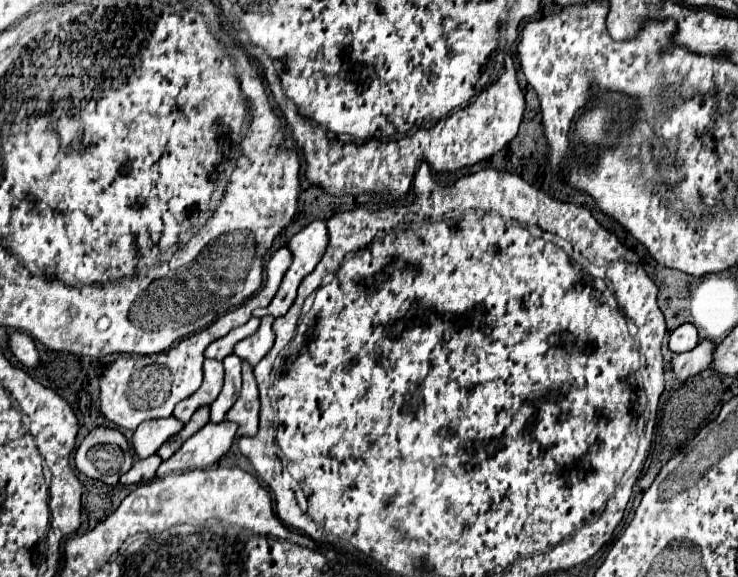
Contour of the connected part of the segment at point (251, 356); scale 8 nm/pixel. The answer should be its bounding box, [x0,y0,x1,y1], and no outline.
[235,316,275,366]

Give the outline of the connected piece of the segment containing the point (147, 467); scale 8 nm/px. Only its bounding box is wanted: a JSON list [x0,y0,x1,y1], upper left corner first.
[121,454,163,484]

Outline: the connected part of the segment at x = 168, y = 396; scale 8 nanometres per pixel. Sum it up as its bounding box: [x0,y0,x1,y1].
[101,246,291,430]

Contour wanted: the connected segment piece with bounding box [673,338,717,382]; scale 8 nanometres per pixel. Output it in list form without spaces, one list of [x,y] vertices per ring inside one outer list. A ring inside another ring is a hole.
[[[703,338],[691,352],[675,354],[673,356],[673,370],[675,370],[677,378],[683,382],[689,376],[695,376],[697,372],[705,370],[713,362],[715,348],[717,348],[715,342],[707,342],[707,338]]]

